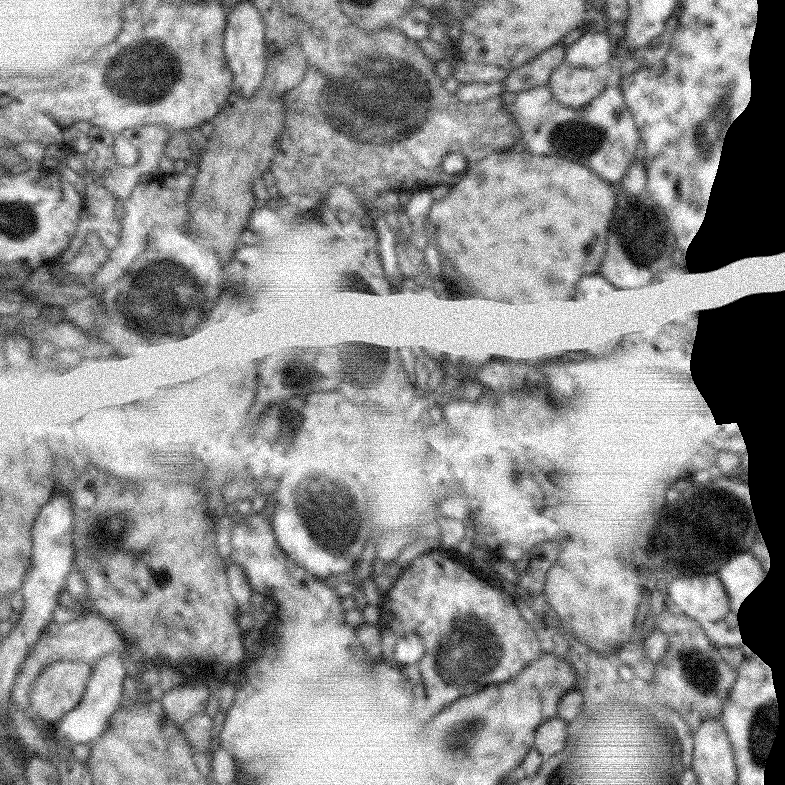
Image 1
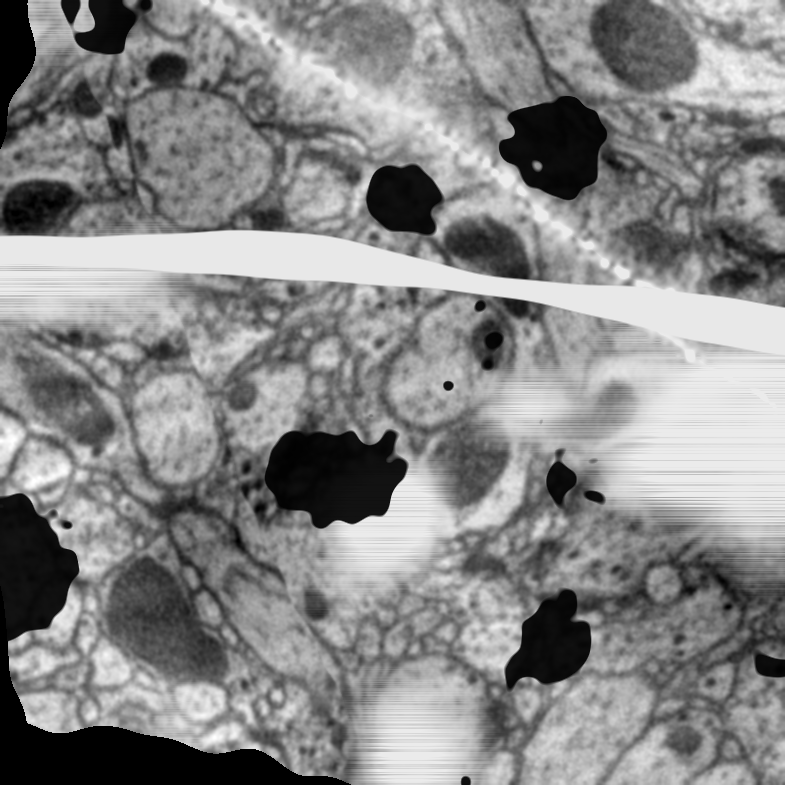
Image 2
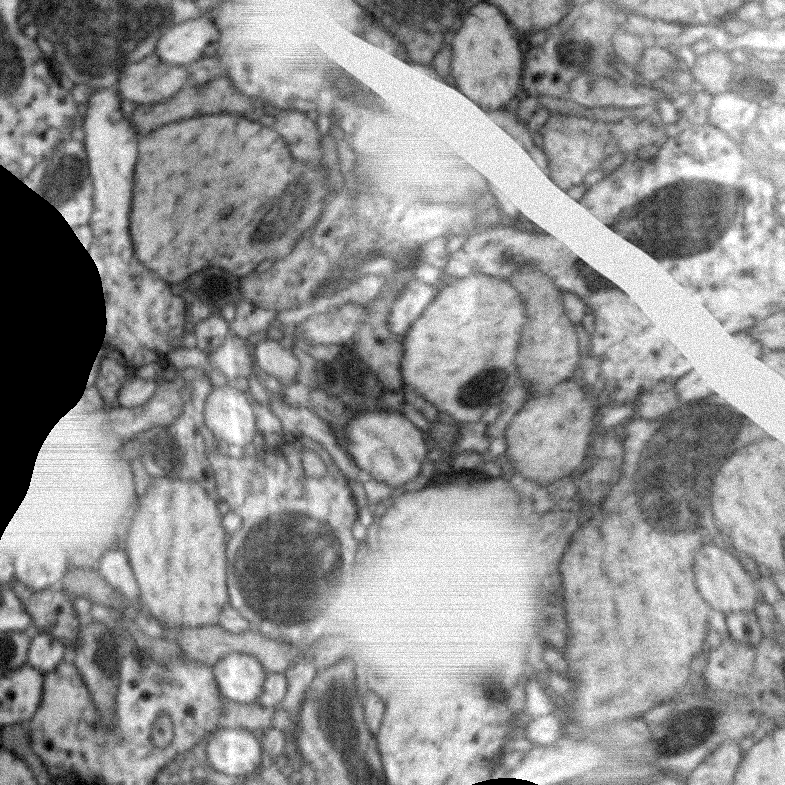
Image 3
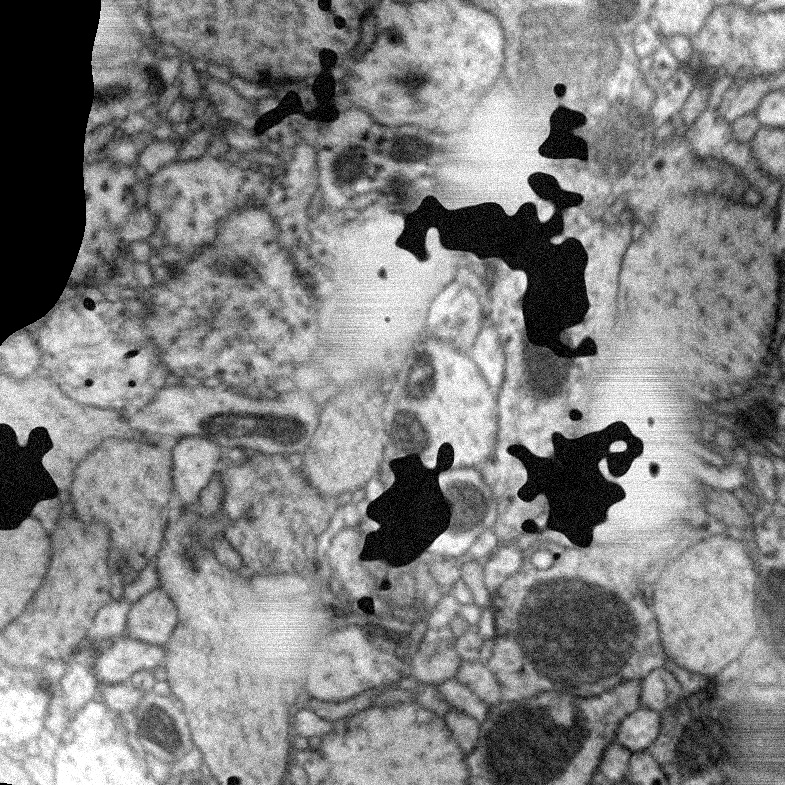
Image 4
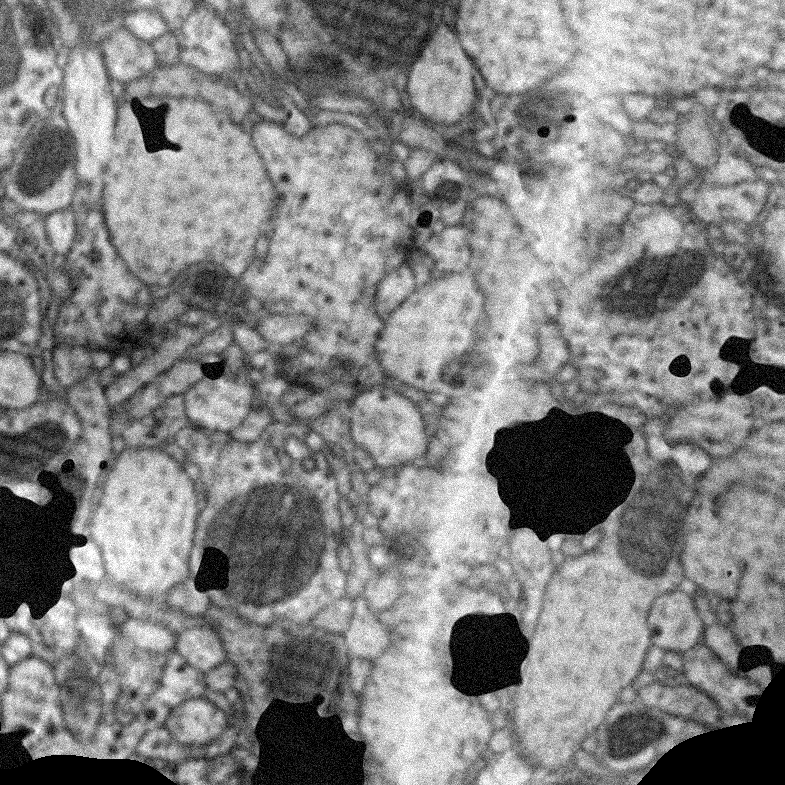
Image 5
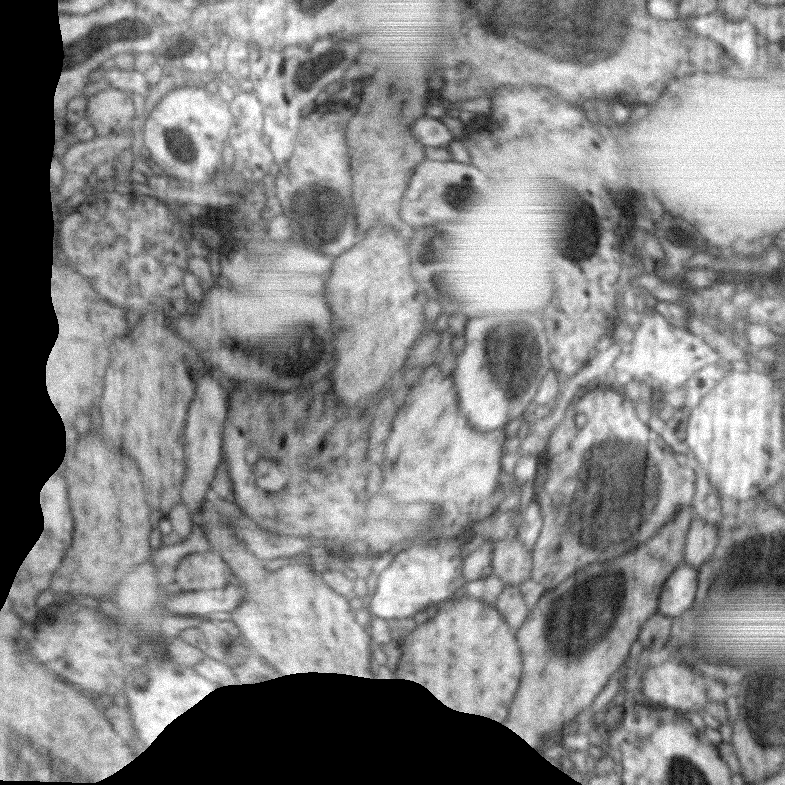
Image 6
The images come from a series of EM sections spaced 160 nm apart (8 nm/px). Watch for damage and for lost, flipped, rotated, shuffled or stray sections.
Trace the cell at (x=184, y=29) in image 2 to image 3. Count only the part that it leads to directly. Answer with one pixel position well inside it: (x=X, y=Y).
(x=144, y=82)

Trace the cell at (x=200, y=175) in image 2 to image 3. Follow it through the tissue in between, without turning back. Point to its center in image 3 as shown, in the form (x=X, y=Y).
(x=206, y=195)

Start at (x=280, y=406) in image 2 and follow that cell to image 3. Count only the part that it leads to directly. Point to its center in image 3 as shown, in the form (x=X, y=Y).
(x=228, y=414)

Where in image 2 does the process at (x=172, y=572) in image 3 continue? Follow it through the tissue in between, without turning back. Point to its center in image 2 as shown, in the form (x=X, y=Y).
(x=172, y=424)

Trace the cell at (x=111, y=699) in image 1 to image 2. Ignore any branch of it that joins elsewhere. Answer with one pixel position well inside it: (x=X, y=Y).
(x=661, y=583)

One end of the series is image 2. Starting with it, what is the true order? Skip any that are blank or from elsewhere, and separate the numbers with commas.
2, 1, 6, 4, 5, 3

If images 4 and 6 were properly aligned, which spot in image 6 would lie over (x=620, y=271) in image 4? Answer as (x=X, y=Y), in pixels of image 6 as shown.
(x=629, y=141)

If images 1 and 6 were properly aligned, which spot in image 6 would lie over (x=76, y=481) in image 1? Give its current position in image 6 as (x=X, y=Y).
(x=223, y=379)

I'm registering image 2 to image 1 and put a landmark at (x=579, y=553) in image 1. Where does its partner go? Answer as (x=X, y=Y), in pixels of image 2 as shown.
(x=190, y=412)

